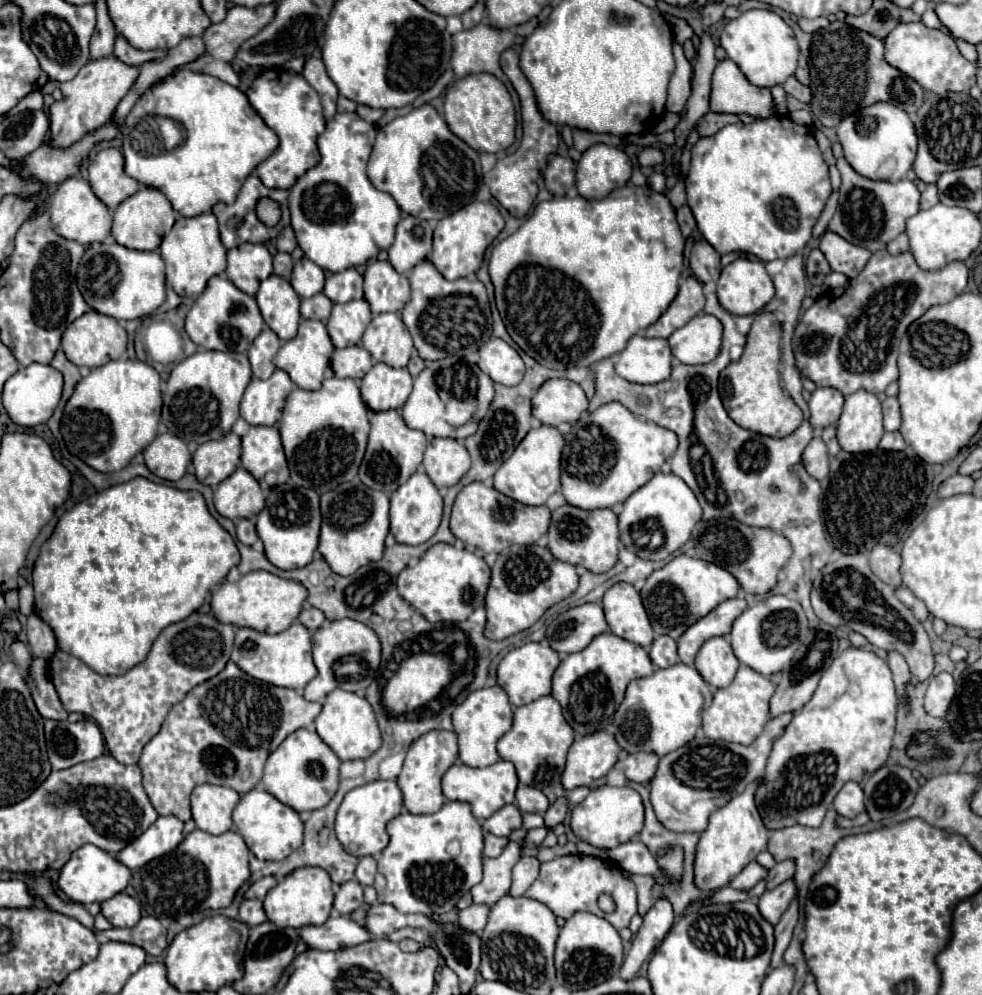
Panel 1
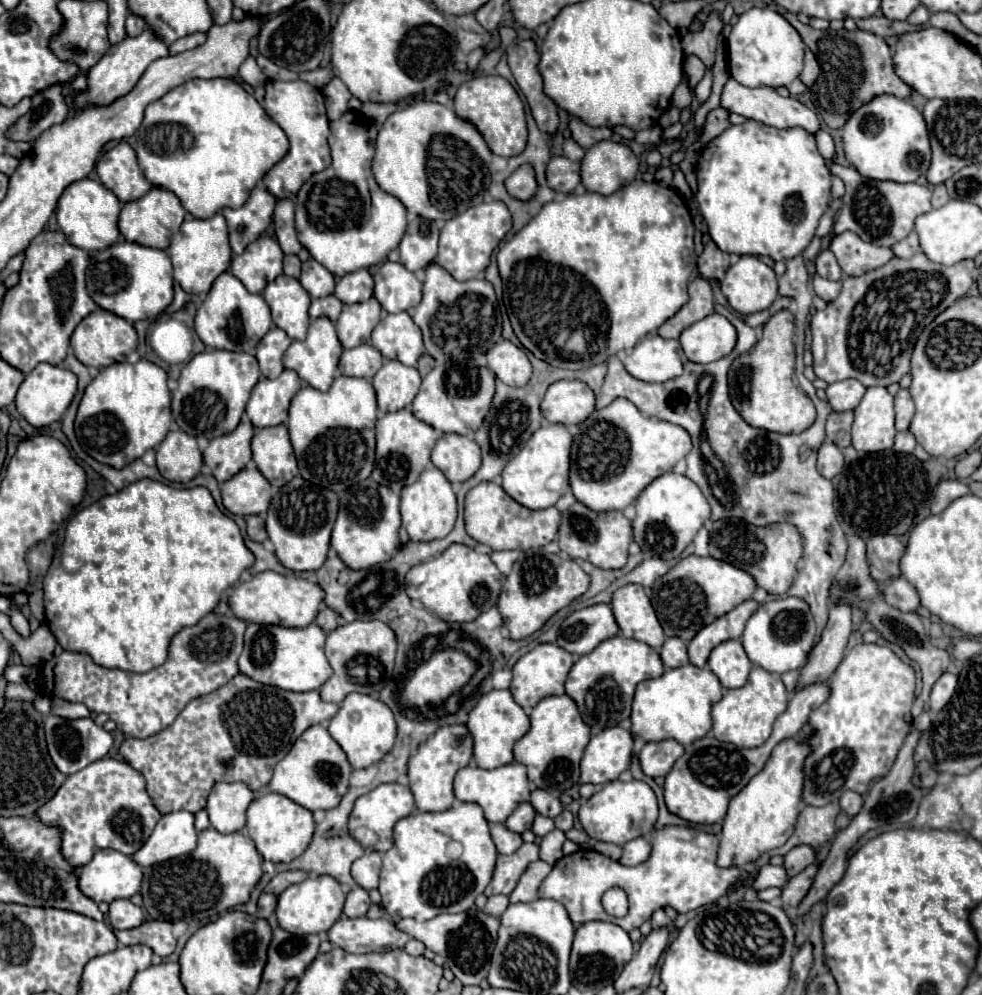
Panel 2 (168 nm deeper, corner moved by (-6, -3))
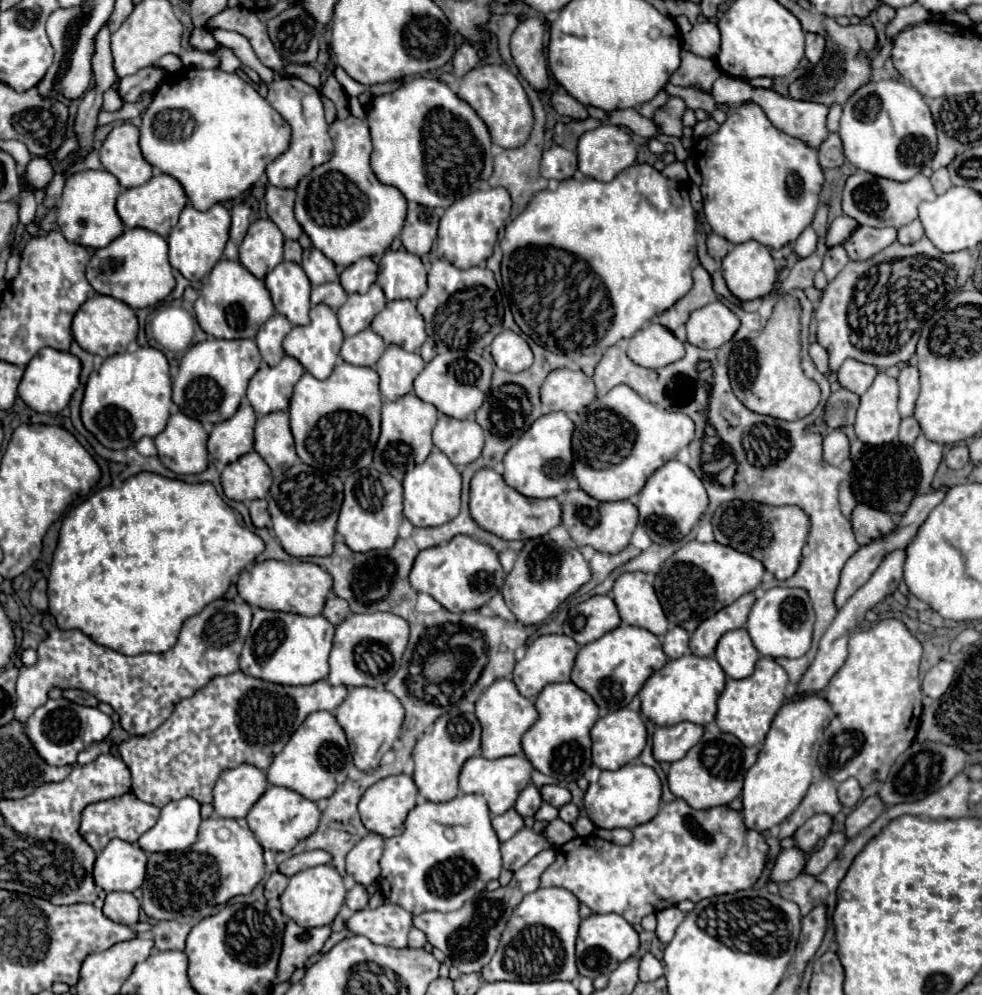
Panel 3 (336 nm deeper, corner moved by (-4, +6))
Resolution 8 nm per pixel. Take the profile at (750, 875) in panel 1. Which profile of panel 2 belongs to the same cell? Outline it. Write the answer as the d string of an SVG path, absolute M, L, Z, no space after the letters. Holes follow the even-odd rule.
M763 865L755 879L753 879L753 889L767 889L767 887L785 887L787 883L787 873L783 867L773 867L773 865Z

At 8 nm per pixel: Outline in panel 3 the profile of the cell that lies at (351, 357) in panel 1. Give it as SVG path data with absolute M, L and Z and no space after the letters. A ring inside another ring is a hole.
M371 328L361 330L359 334L345 338L341 346L341 358L355 366L369 366L373 368L379 356L385 352L387 344L377 336Z

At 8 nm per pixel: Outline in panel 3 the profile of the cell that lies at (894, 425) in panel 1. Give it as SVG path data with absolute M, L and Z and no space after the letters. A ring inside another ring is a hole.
M911 364L903 366L901 368L901 374L899 374L899 412L901 416L911 416L913 410L915 410L915 400L919 396L919 370Z

